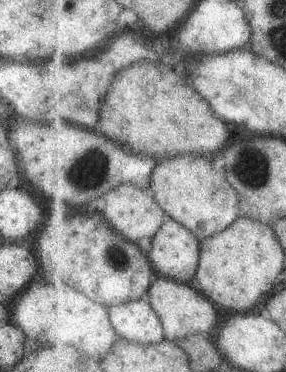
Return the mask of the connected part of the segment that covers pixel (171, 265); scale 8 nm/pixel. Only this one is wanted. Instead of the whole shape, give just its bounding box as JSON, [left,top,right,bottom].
[149,217,201,283]

